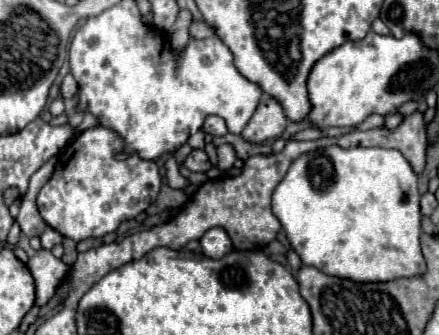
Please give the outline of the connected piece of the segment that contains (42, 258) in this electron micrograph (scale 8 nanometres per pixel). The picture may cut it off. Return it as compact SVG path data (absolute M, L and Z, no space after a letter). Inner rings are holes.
M38 250L36 256L28 260L28 268L36 282L36 302L40 308L56 296L58 286L70 274L70 266L56 258L50 250Z

